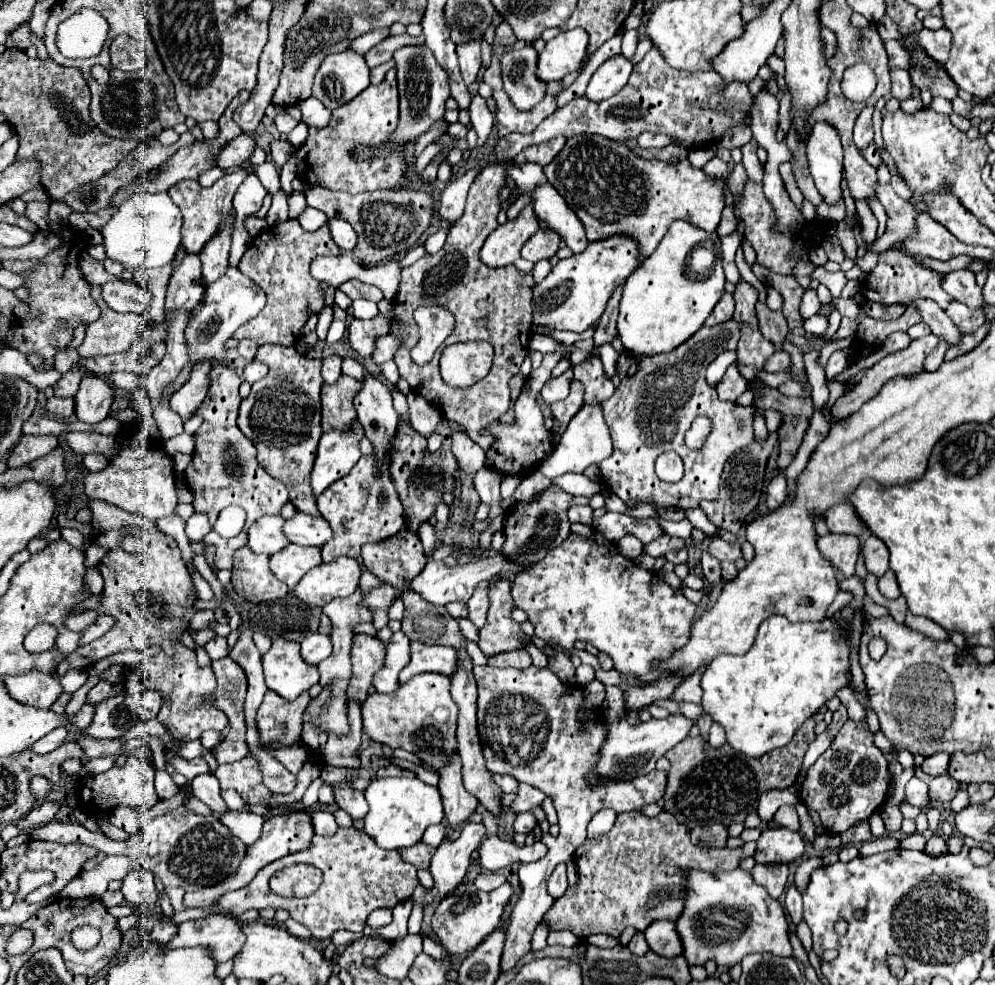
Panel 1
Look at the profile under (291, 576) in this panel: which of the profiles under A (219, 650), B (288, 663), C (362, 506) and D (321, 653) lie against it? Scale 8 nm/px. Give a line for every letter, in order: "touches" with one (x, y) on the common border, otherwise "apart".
A: apart
B: apart
C: touches (321, 555)
D: apart

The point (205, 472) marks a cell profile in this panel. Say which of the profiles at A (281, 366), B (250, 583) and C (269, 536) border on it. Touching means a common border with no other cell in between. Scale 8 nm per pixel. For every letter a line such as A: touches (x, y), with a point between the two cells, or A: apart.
A: touches (256, 453)
B: touches (233, 555)
C: touches (254, 522)

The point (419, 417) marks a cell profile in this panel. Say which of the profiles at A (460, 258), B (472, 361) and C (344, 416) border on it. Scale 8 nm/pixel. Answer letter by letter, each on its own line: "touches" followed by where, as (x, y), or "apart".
A: touches (429, 402)
B: apart
C: apart

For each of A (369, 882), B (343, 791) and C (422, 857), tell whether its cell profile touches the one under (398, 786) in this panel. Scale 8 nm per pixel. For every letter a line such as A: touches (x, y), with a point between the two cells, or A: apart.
A: touches (377, 845)
B: touches (367, 804)
C: touches (409, 846)

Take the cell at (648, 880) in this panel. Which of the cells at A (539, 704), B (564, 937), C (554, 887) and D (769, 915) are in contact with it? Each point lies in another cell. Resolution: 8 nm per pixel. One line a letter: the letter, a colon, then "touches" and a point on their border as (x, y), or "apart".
A: touches (578, 846)
B: touches (567, 930)
C: touches (562, 894)
D: touches (685, 882)

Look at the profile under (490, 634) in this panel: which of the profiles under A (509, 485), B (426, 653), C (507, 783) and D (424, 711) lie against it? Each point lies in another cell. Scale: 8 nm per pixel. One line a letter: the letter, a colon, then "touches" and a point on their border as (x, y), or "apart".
A: apart
B: apart
C: apart
D: apart

